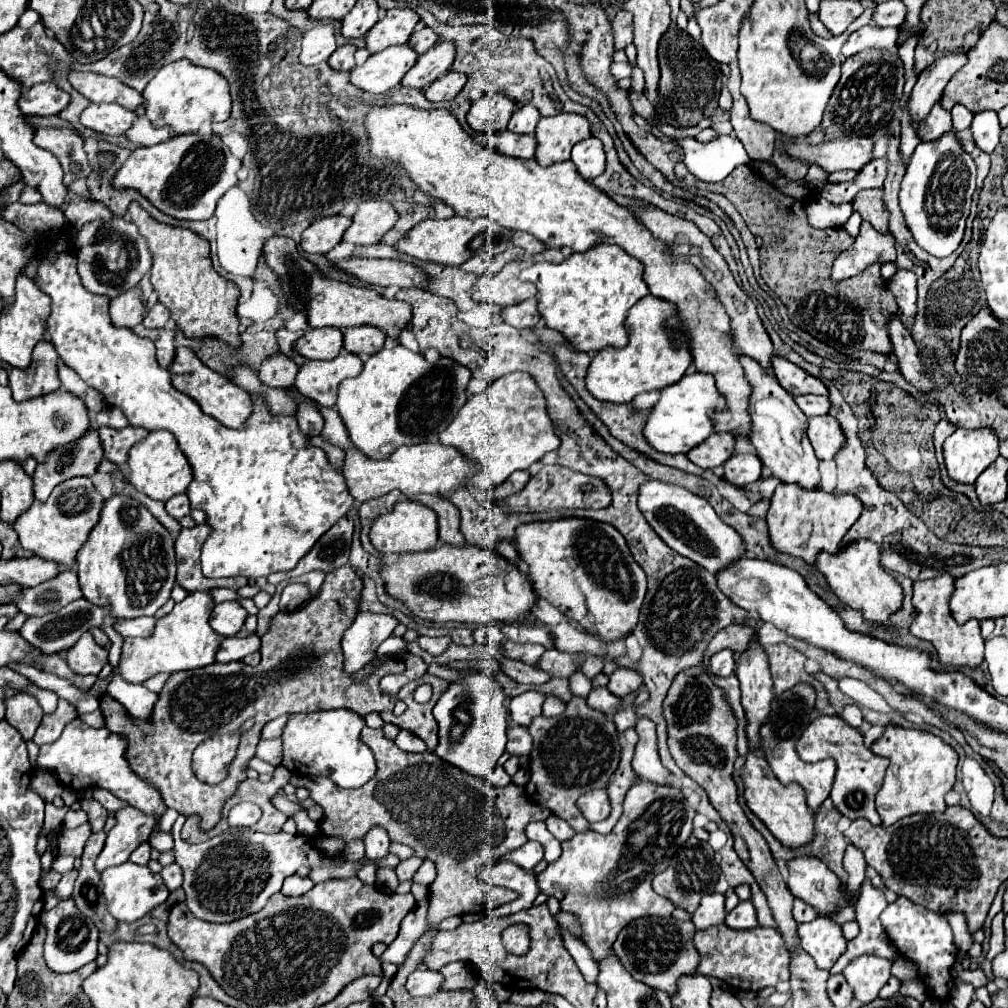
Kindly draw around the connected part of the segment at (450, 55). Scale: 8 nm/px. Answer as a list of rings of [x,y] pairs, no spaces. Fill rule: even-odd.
[[[439,41],[435,43],[435,47],[431,47],[431,51],[419,55],[417,63],[403,77],[401,85],[425,91],[427,85],[431,85],[435,79],[439,79],[451,69],[453,59],[455,59],[455,47],[451,47],[451,43]]]

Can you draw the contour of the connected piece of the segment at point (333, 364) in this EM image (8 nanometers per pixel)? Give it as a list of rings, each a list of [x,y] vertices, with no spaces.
[[[341,351],[331,361],[305,361],[299,367],[295,389],[317,405],[331,407],[335,405],[339,383],[357,377],[361,369],[363,361],[357,355],[347,355],[347,351]]]

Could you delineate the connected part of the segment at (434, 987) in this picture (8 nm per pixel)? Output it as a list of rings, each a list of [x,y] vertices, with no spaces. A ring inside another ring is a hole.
[[[417,969],[413,971],[409,977],[407,977],[407,983],[405,983],[405,989],[409,991],[409,995],[433,995],[439,991],[443,983],[443,977],[441,973],[437,971],[429,971],[429,969]]]

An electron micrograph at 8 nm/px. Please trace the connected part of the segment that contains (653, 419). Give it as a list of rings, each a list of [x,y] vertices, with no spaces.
[[[703,373],[685,375],[679,383],[675,383],[673,387],[665,387],[661,391],[659,401],[653,405],[647,417],[643,437],[653,449],[661,453],[669,453],[669,455],[687,453],[691,451],[691,447],[695,447],[697,443],[707,439],[707,435],[713,433],[711,413],[717,409],[723,409],[723,405],[725,405],[725,399],[723,395],[719,395],[715,387],[715,379]]]

